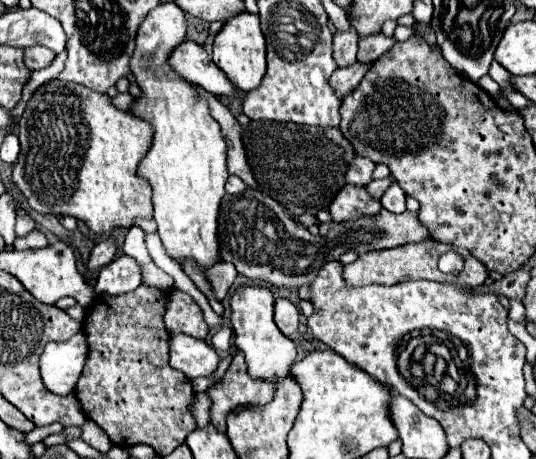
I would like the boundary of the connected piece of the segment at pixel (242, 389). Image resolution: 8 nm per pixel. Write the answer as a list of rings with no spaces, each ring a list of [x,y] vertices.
[[[238,352],[226,370],[220,384],[212,384],[206,394],[212,400],[210,404],[210,422],[226,432],[226,416],[238,406],[258,406],[266,404],[272,398],[274,382],[254,380],[246,374],[246,362],[242,352]]]

